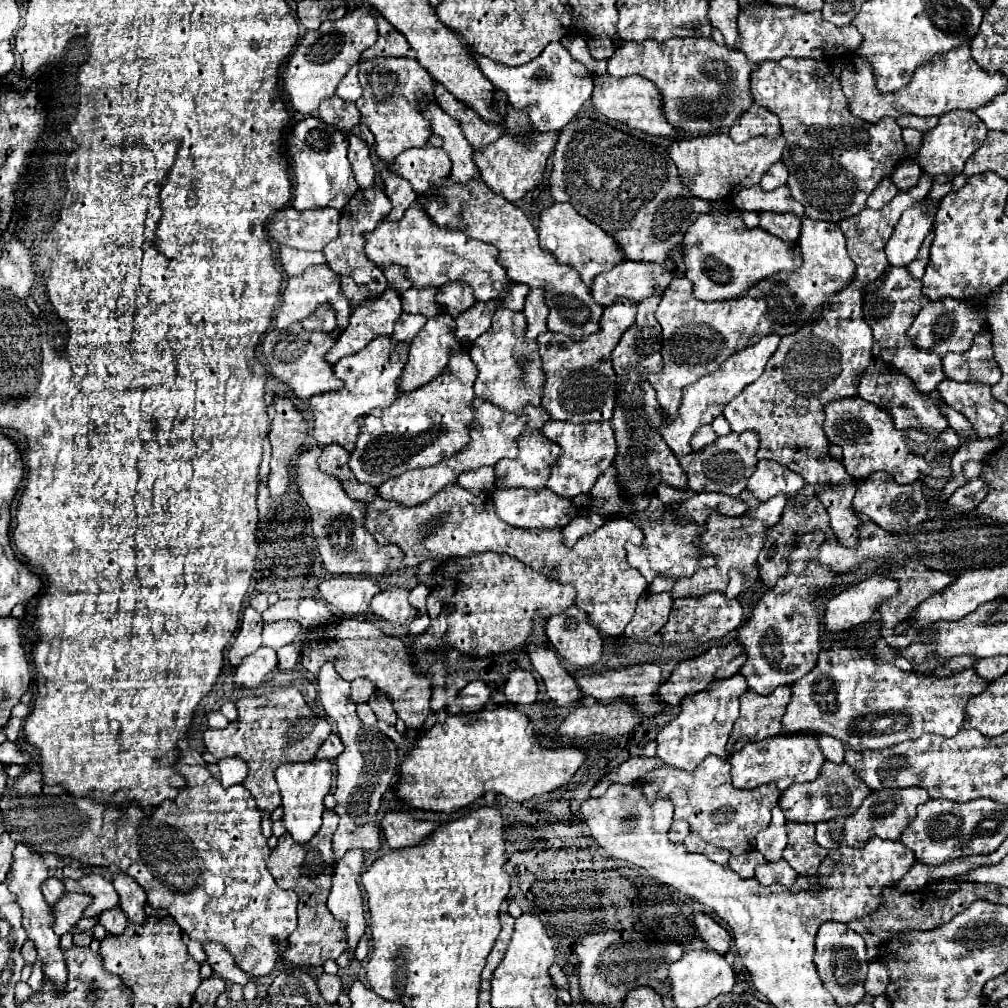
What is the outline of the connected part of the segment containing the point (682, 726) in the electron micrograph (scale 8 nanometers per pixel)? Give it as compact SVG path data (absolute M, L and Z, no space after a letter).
M734 674L732 678L710 682L704 692L686 696L680 706L680 714L658 732L658 758L668 766L676 766L686 772L696 770L696 766L710 754L726 758L726 742L738 718L738 698L746 690L746 678L742 674Z

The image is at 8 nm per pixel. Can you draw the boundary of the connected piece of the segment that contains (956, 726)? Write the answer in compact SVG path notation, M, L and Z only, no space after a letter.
M836 646L820 652L816 668L792 686L794 692L784 714L782 730L784 734L796 734L802 730L822 732L842 740L848 748L860 752L888 748L894 744L902 744L906 740L916 740L926 732L940 736L954 736L962 728L966 702L972 696L980 694L986 686L988 682L984 682L974 670L954 674L952 678L932 678L926 674L918 676L916 672L898 670L894 664L876 662L874 654L870 652L848 646Z

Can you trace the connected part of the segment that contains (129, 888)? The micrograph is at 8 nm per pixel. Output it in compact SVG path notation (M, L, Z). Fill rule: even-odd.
M116 874L112 882L120 894L120 908L124 910L128 920L136 924L144 924L148 918L144 914L144 904L146 904L144 890L132 878L128 878L128 874Z

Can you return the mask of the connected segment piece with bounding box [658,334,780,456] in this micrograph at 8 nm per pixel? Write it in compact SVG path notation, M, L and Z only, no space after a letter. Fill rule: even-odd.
M770 334L770 336L764 336L760 342L756 342L754 346L748 346L744 350L738 350L734 352L726 362L724 366L720 366L718 370L714 370L712 374L706 374L704 378L700 378L698 382L690 384L684 388L682 392L682 402L680 402L680 408L678 408L678 416L676 418L668 418L664 416L662 418L662 424L660 424L660 436L666 440L666 444L672 448L672 452L676 456L684 456L684 454L690 454L692 448L690 448L690 438L692 434L704 426L704 424L710 424L716 416L722 414L724 406L736 398L748 384L752 384L754 380L760 378L760 374L764 372L764 366L766 362L770 360L770 356L776 352L780 344L780 336L776 334Z

